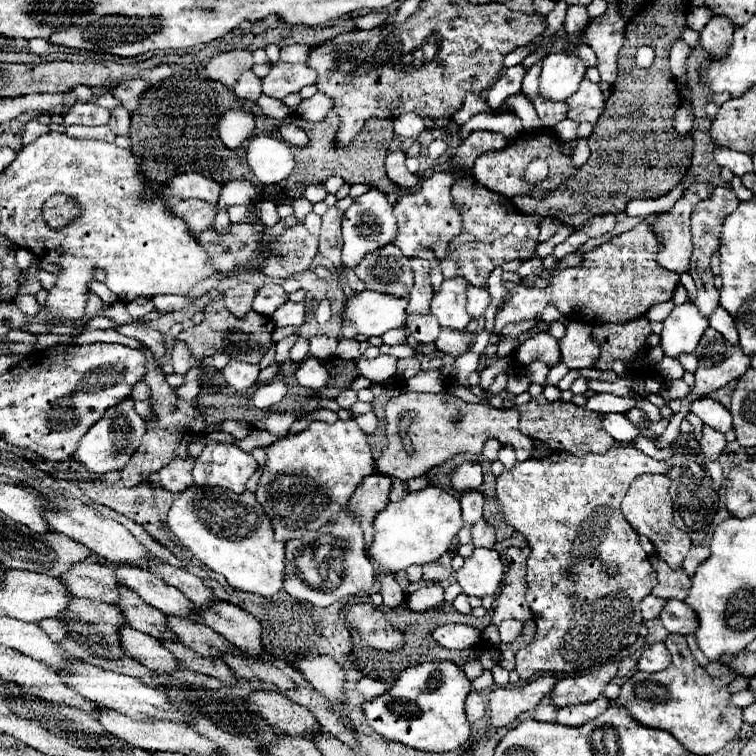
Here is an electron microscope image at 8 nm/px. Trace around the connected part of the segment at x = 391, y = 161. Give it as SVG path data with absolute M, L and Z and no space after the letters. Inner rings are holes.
M389 152L387 162L385 162L385 170L387 170L389 180L401 188L417 188L419 186L419 178L405 168L405 154L403 152Z

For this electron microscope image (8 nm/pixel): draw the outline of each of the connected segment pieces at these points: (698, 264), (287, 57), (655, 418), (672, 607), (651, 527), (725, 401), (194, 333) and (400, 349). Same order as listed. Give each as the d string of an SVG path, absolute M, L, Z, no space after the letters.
M717 186L713 190L713 194L699 202L695 206L695 212L691 216L691 234L693 234L693 254L690 259L689 273L695 280L695 285L699 294L697 294L697 308L701 310L703 316L709 316L717 306L719 306L719 292L714 285L714 274L711 270L711 257L719 250L719 238L721 238L721 224L725 222L725 216L729 216L729 212L733 212L735 208L739 206L739 198L735 196L733 190L729 188L723 188L723 186Z
M301 44L285 46L285 48L281 50L281 60L283 60L283 62L307 62L307 58L309 58L309 48L311 48L311 46L301 46Z
M633 396L635 400L637 400L637 406L641 406L645 412L647 412L647 418L651 420L651 422L659 422L663 416L661 416L661 412L659 412L659 408L657 406L653 406L647 398L641 398L641 396Z
M669 600L661 610L661 622L669 632L677 634L693 634L697 630L697 614L685 602Z
M641 474L633 480L633 484L629 486L623 504L621 504L621 512L627 518L627 522L635 528L637 534L647 536L653 546L655 552L661 560L665 560L671 568L681 568L685 554L691 548L691 540L689 534L681 532L675 524L673 524L673 502L669 496L669 476L663 474Z
M731 382L731 384L723 386L723 388L721 388L721 390L717 390L717 392L711 392L711 394L709 394L709 398L717 400L717 402L721 402L725 408L729 408L729 404L731 404L731 392L733 392L733 388L735 388L735 382Z
M213 302L203 310L203 322L183 330L177 338L187 344L191 354L197 358L197 362L213 356L215 352L227 352L231 360L241 360L241 362L251 362L259 364L259 360L267 354L267 350L273 346L271 334L275 330L275 324L269 316L259 316L257 312L249 312L245 318L237 318L231 312L227 312L225 304Z
M383 344L379 350L381 350L381 354L391 354L391 356L395 356L395 358L413 356L413 348L409 348L407 344L405 344L405 346L387 346L387 344Z

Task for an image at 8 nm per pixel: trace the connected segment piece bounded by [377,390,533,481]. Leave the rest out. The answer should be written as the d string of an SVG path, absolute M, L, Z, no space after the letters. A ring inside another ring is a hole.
M443 390L439 394L425 392L403 392L387 402L387 422L389 416L397 418L397 434L401 434L411 450L403 448L401 436L389 436L387 448L377 460L378 469L385 475L407 481L425 475L433 466L443 464L459 452L469 452L481 456L483 444L489 438L497 438L503 446L511 446L517 454L517 462L525 462L533 452L533 440L519 432L519 410L499 410L487 404L467 404Z

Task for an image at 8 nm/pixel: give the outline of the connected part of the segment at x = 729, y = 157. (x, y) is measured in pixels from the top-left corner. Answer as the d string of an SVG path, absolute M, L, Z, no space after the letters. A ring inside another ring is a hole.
M715 148L713 156L715 156L715 162L719 166L729 168L735 176L743 176L743 174L753 172L753 162L751 162L749 154L735 152L735 150L729 150L729 148Z

